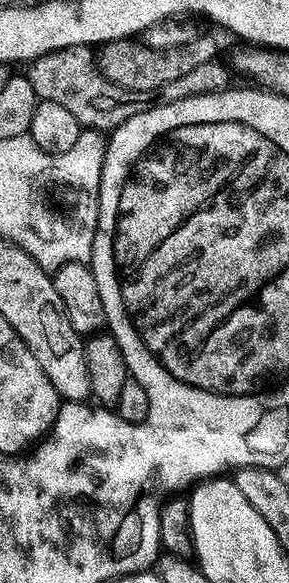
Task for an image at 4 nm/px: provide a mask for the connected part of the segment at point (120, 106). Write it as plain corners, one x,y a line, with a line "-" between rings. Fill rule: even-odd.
67,45
37,57
27,66
26,76
40,101
58,103
58,107
66,107
66,111
70,111
70,115
74,115
74,119
78,119
84,129
111,131
126,119
141,113
143,109
178,103
187,97
220,93
229,88
230,69
225,62
224,66
222,61
217,59
201,63
199,67
193,67
187,75
181,75
179,79
173,79
170,83
158,87
154,93
132,93
129,89
110,83
100,74
93,50
89,46

